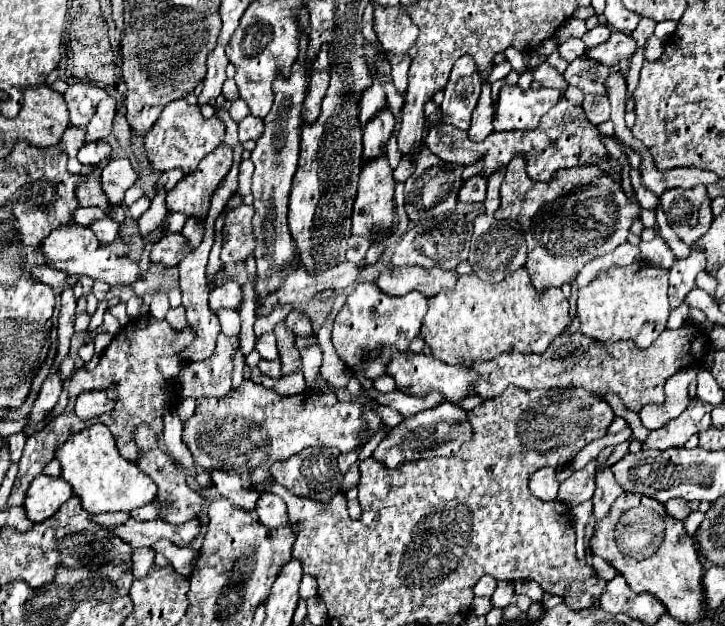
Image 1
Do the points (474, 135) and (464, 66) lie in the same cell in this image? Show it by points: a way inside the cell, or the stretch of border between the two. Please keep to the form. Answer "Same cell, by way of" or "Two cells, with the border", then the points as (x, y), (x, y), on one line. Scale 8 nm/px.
Two cells, with the border (467, 130), (470, 127), (471, 117), (473, 111), (475, 110), (475, 107), (477, 106), (484, 80)

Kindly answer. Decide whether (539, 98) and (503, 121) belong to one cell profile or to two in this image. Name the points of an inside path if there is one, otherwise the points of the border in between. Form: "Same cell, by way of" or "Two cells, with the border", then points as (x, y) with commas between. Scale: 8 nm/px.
Same cell, by way of (506, 112)

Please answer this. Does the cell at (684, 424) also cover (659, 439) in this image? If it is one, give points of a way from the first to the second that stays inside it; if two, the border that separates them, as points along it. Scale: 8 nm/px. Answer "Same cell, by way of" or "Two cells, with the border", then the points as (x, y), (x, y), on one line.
Same cell, by way of (671, 436)

